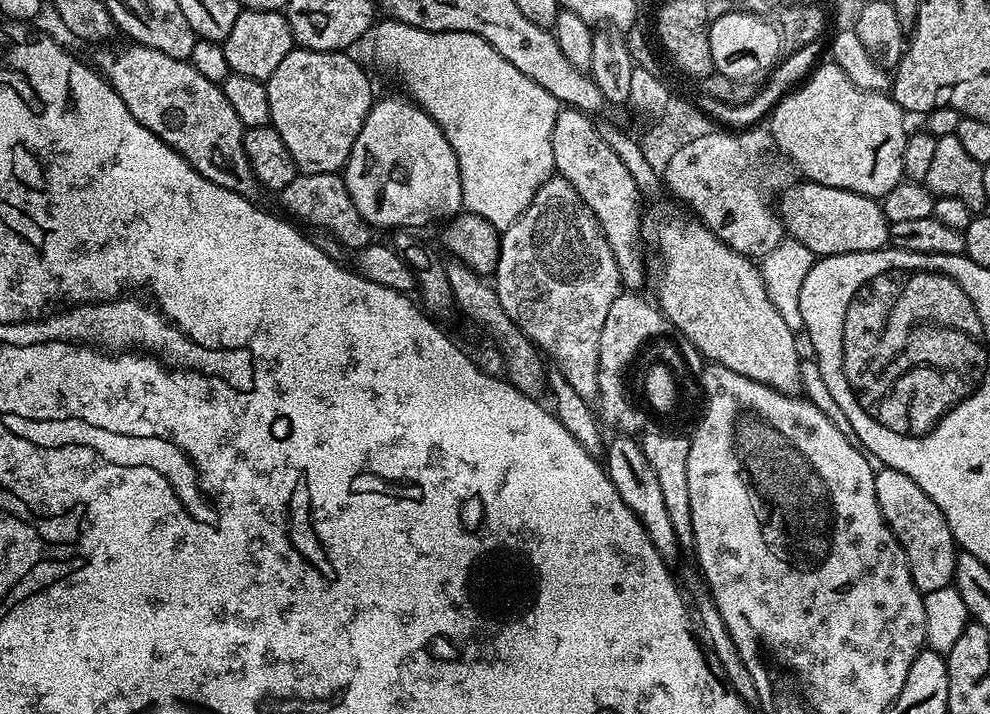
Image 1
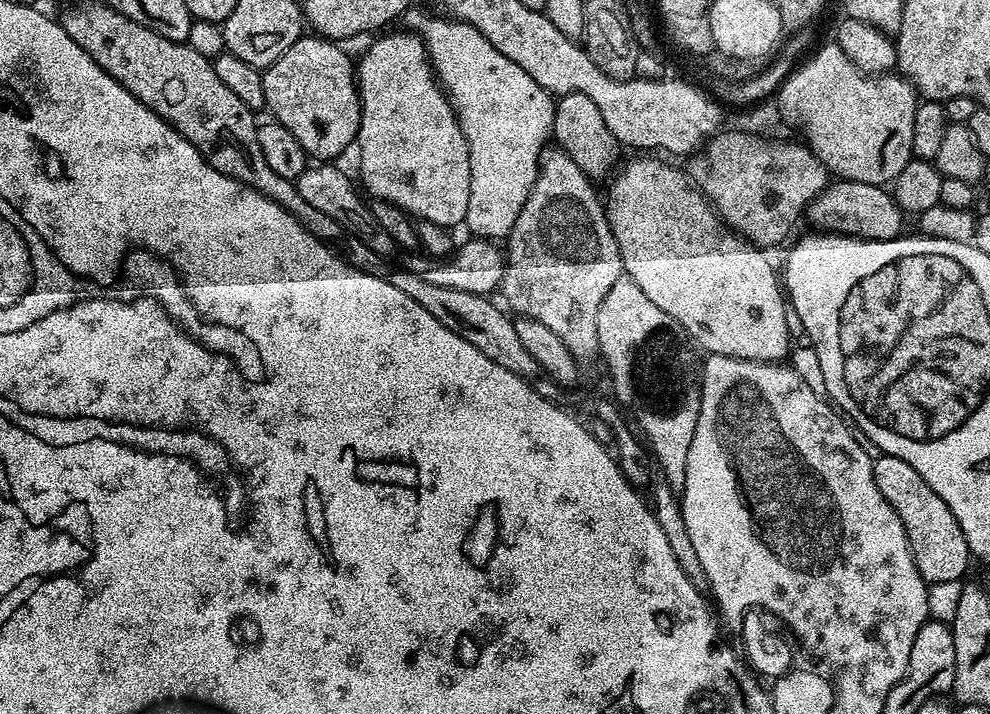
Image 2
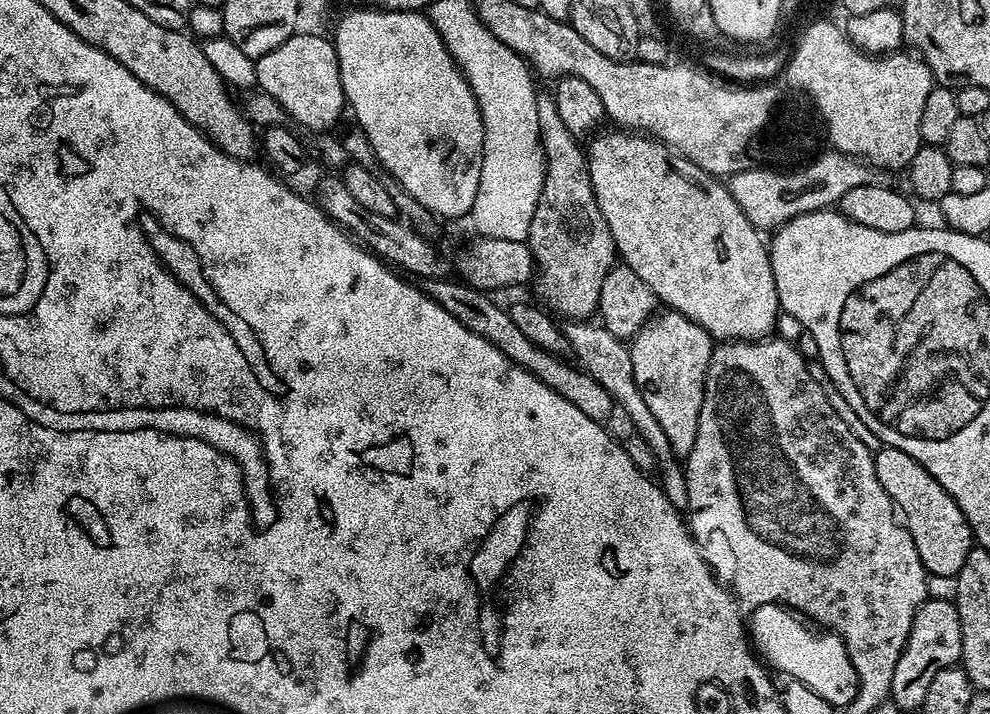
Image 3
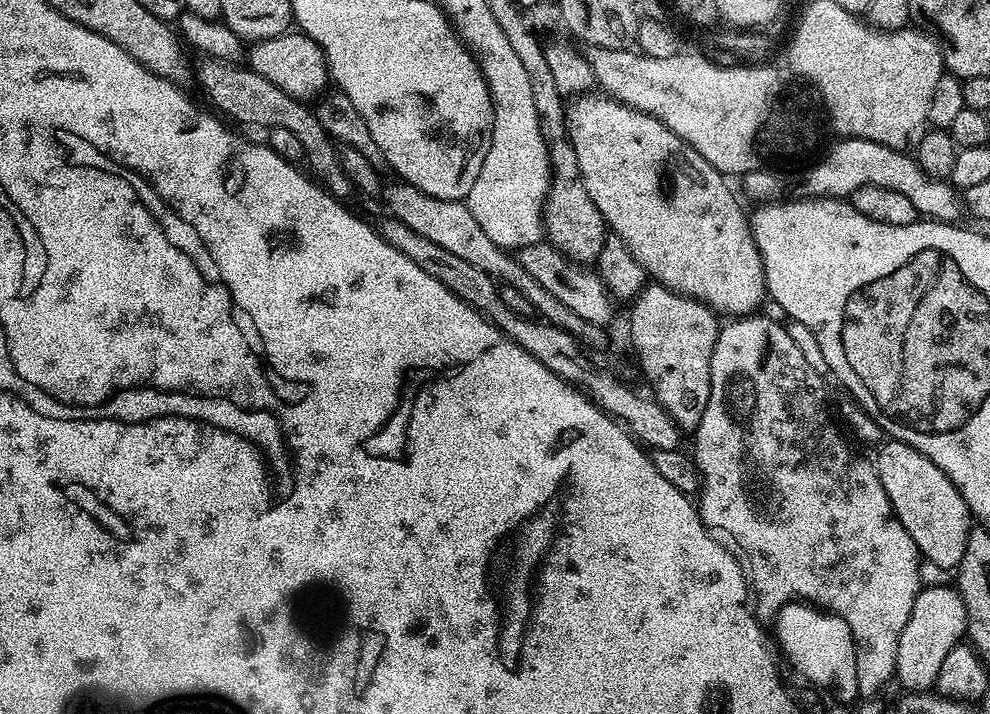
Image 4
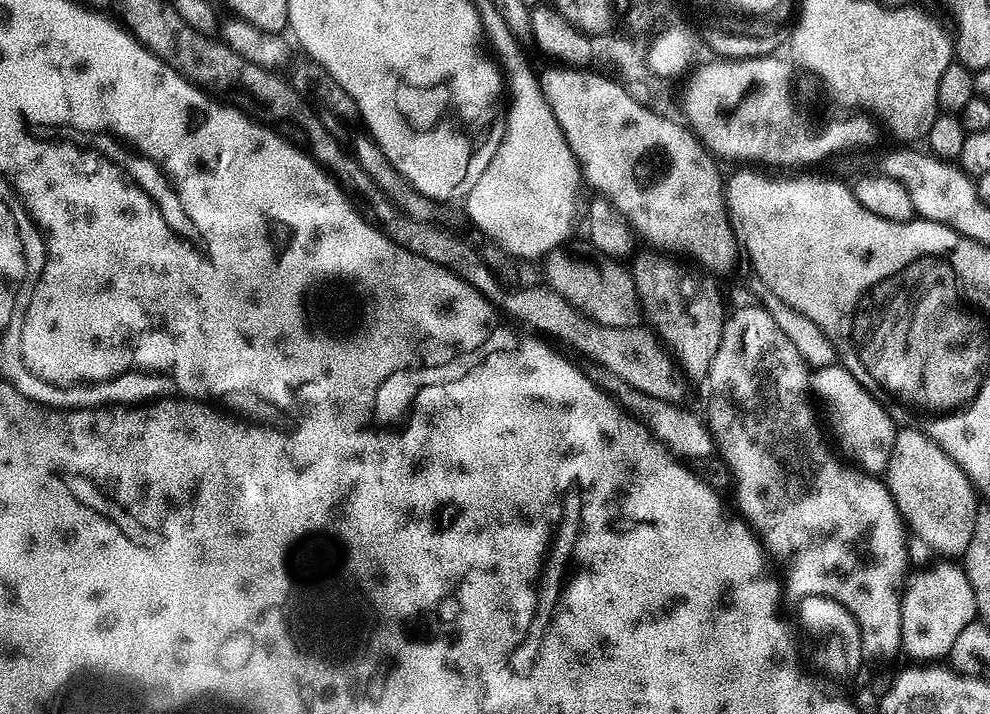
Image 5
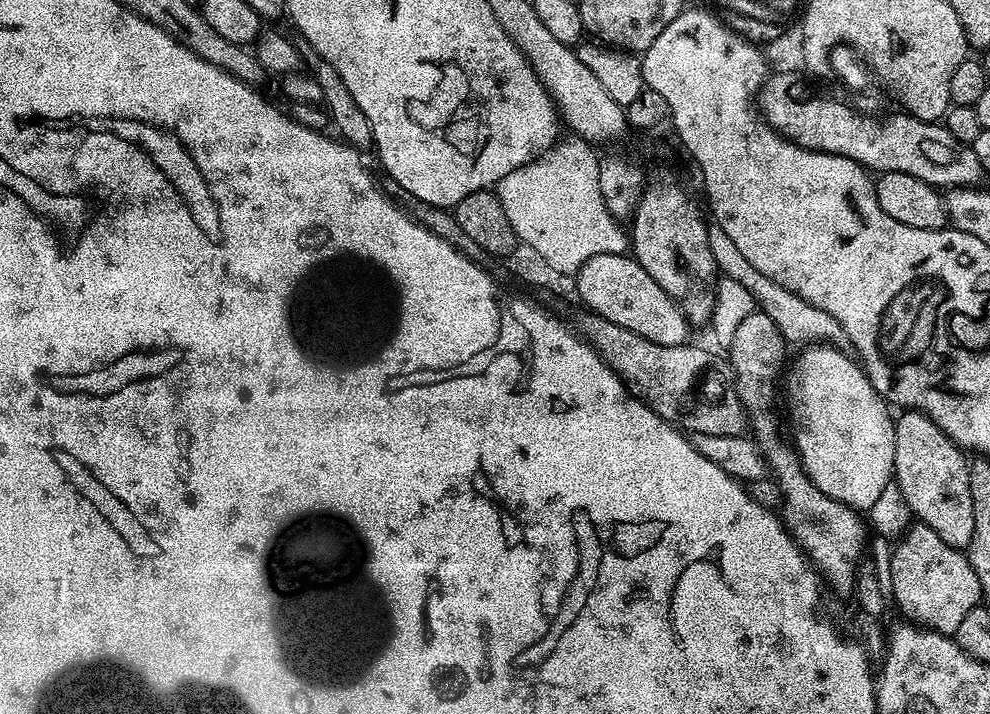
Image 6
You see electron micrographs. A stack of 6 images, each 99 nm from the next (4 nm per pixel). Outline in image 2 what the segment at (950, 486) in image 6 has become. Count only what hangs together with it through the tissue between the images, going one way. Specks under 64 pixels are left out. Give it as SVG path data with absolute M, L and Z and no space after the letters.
M877 455L873 459L872 469L874 482L878 482L878 490L882 490L882 498L886 498L886 502L894 506L898 518L902 518L918 574L922 574L925 584L960 580L968 568L970 553L962 526L958 526L958 518L950 514L950 506L946 506L946 502L942 502L942 498L938 498L938 494L926 486L926 478L922 478L922 474L918 474L910 462L902 462L902 458Z

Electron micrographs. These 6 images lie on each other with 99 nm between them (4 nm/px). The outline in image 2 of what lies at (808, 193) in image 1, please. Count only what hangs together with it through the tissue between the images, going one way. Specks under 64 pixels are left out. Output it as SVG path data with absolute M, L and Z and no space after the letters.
M837 179L823 188L818 195L809 201L806 207L806 220L813 224L813 229L824 234L835 234L838 236L854 236L862 240L895 240L897 236L905 231L905 213L901 211L893 193L887 187L878 184L867 184L866 182L854 182L853 180Z

